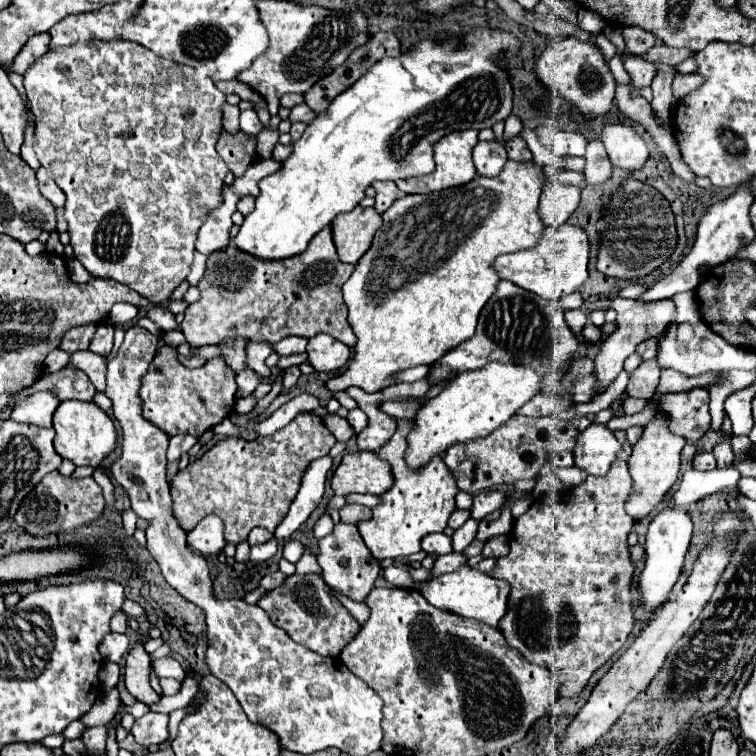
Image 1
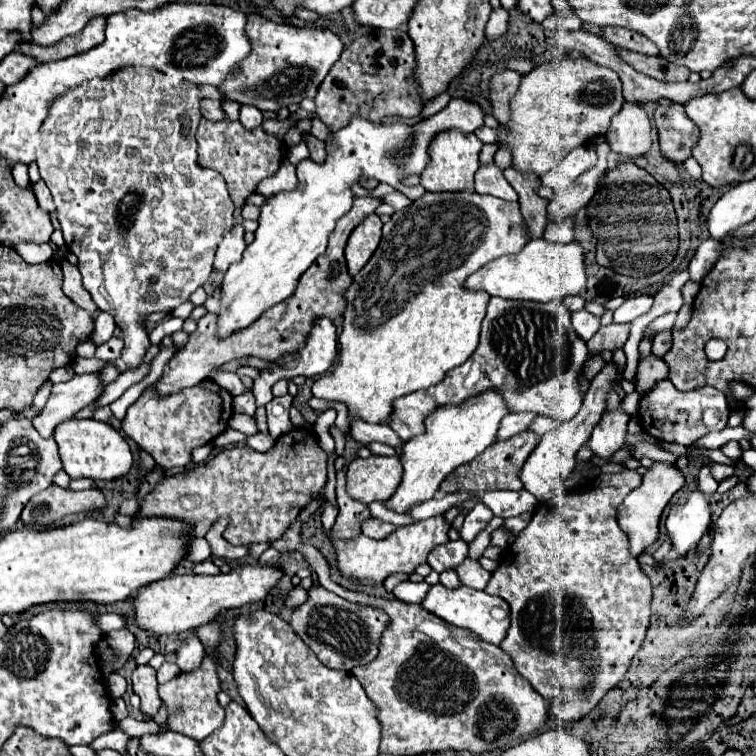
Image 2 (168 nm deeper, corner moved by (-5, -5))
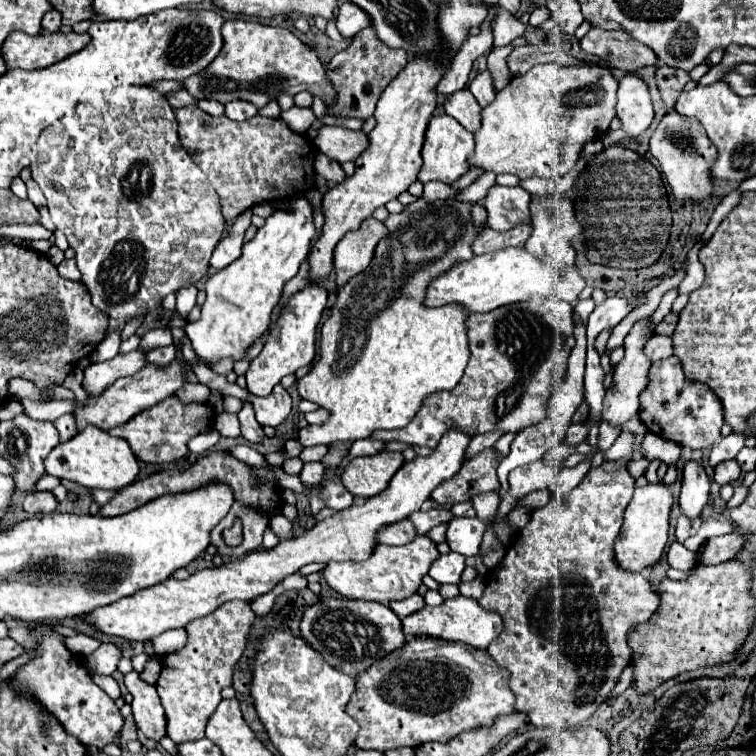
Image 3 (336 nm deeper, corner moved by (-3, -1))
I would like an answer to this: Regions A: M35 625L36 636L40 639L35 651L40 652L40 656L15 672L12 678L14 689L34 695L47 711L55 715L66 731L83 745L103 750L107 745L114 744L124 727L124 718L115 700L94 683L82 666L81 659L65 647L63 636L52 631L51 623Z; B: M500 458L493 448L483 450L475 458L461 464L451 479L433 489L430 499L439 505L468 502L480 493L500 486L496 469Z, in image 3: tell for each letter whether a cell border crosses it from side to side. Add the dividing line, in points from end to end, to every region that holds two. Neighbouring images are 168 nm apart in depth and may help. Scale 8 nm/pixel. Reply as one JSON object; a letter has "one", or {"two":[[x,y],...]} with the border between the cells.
{"A":"one","B":"one"}

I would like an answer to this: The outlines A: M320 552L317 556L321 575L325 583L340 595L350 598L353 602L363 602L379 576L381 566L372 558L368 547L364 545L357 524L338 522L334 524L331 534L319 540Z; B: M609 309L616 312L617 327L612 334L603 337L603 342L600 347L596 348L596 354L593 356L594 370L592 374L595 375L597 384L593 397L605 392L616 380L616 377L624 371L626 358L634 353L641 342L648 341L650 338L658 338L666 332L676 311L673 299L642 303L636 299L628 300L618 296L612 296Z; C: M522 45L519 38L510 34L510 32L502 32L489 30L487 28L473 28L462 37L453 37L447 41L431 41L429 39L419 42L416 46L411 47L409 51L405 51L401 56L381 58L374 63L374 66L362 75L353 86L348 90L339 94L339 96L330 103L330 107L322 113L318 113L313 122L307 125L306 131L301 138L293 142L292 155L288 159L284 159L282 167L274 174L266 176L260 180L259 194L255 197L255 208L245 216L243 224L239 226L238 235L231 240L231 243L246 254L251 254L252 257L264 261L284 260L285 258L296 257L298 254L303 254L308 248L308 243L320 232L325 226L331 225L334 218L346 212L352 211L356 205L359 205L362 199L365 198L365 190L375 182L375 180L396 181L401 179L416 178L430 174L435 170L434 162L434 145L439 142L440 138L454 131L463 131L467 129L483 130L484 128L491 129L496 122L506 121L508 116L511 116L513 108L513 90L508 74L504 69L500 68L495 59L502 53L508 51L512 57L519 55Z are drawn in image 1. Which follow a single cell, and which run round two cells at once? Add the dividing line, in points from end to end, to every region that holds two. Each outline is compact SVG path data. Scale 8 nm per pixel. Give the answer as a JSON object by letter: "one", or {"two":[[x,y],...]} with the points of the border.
{"A":"one","B":"one","C":"one"}

